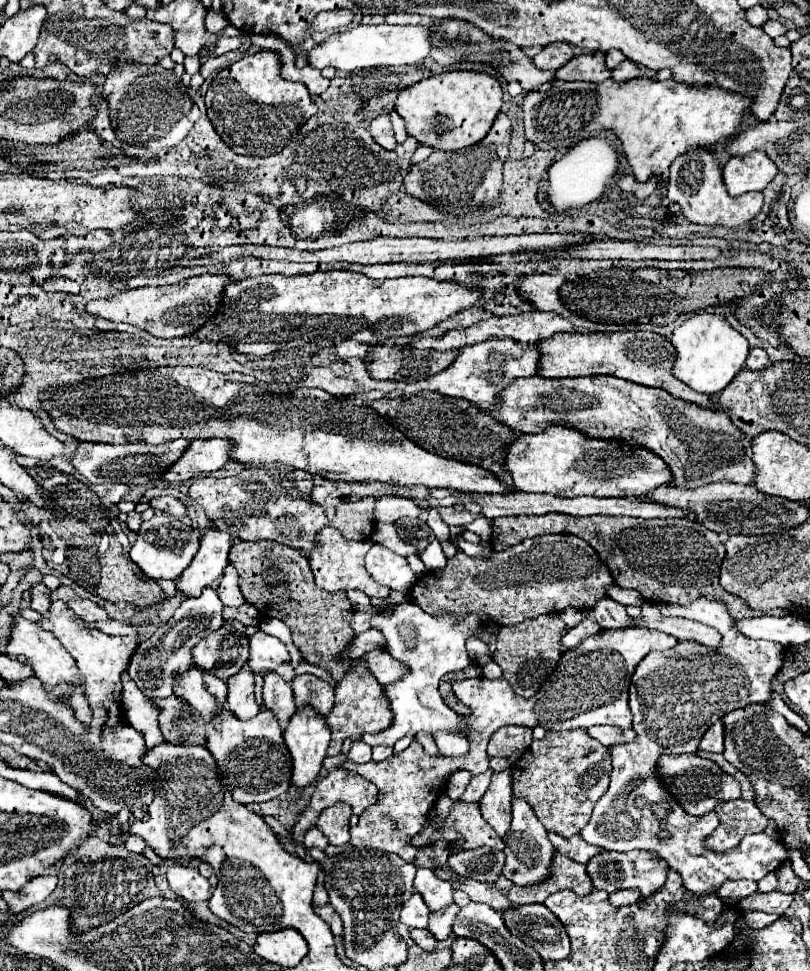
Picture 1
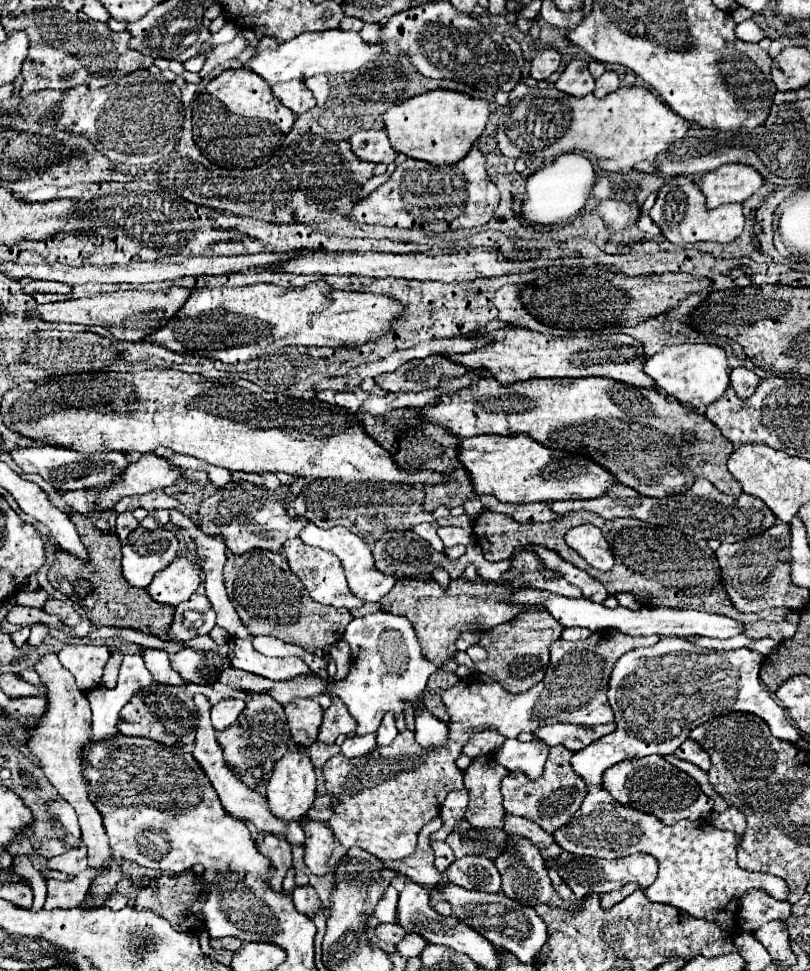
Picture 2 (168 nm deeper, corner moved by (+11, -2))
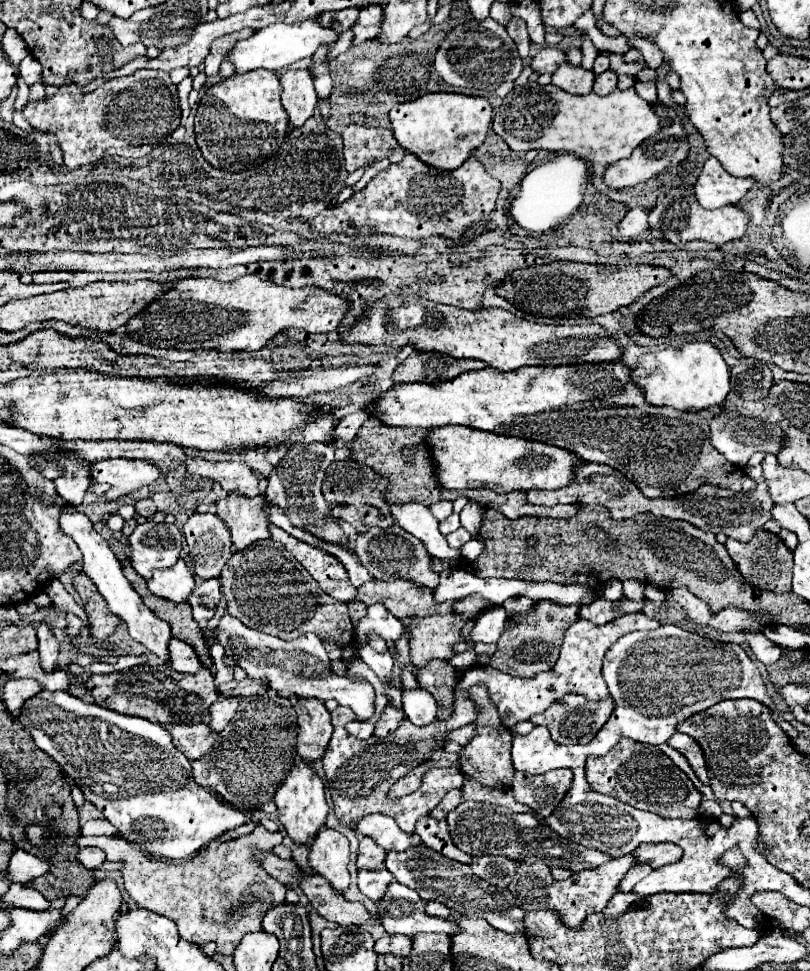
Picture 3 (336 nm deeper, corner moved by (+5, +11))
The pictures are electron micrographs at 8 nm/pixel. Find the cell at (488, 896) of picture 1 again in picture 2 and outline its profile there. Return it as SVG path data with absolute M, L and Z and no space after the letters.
M440 817L432 819L420 831L416 851L410 857L402 859L402 861L386 863L386 867L388 869L394 869L396 873L406 875L408 879L412 879L414 883L420 883L424 887L438 887L444 879L442 879L440 871L434 867L434 853L430 849L430 833L436 831L436 829L440 829L440 825L442 825L442 819Z

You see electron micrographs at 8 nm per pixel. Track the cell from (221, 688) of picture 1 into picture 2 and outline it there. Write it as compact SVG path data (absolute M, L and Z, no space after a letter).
M196 695L194 697L194 703L198 707L198 715L200 715L200 725L198 725L198 731L196 731L196 741L194 741L194 759L198 761L198 765L202 767L202 771L206 773L206 777L210 779L210 783L214 785L214 791L218 793L224 809L228 813L232 813L234 819L240 819L240 821L248 821L252 823L258 831L262 833L272 833L272 835L284 835L288 843L298 843L302 845L304 843L304 831L300 827L300 823L284 823L284 821L276 821L276 817L270 813L268 809L268 803L266 803L266 797L262 797L258 791L246 787L236 775L232 775L232 771L224 765L224 759L222 759L222 749L216 741L216 731L210 723L210 703L206 697L202 695Z

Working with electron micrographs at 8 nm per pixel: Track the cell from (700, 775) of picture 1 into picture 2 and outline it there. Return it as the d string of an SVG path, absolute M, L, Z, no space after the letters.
M660 755L628 759L612 765L610 769L606 769L606 773L602 773L602 789L618 799L620 805L650 813L664 825L674 825L682 819L704 819L714 805L714 801L700 791L698 783L692 777L666 763Z

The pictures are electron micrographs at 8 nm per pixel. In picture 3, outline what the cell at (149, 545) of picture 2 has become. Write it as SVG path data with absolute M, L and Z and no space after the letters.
M146 520L128 536L130 560L142 578L150 578L152 570L168 568L178 560L182 548L182 532L174 524L154 524Z

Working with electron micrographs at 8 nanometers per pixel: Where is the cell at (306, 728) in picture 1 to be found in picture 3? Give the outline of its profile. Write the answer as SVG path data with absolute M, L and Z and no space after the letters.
M300 760L298 764L292 766L286 780L276 790L274 802L278 806L280 822L286 826L288 836L298 844L308 844L316 836L316 832L326 824L328 804L326 804L326 798L324 798L324 782L316 774L316 770L310 762Z

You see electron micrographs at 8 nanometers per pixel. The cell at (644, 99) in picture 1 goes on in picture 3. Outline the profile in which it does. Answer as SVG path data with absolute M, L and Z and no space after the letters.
M528 82L526 86L516 86L502 100L492 128L512 150L572 152L590 162L610 166L628 158L640 142L660 132L660 118L654 106L636 94L634 86L626 90L616 88L608 96L598 96L596 92L574 96L554 84L540 86L538 82Z

